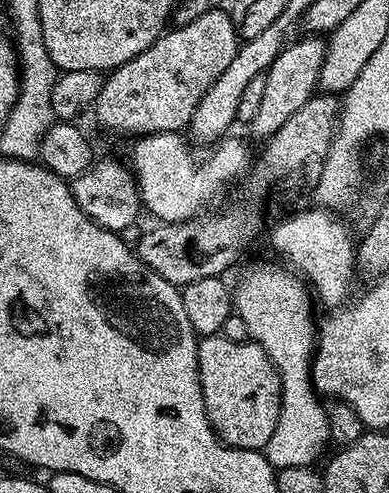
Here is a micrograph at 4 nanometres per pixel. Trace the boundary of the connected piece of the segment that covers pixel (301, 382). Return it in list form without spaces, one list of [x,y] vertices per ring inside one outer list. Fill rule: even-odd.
[[[275,263],[257,264],[252,271],[244,273],[239,284],[234,284],[233,311],[241,317],[241,321],[245,321],[245,325],[249,325],[251,339],[265,349],[281,381],[281,413],[277,417],[277,429],[273,429],[273,437],[269,437],[265,448],[267,460],[276,469],[293,465],[310,467],[318,464],[319,454],[329,446],[330,440],[328,408],[311,384],[311,360],[317,346],[317,319],[311,316],[313,295],[302,278],[296,277],[286,266]]]

